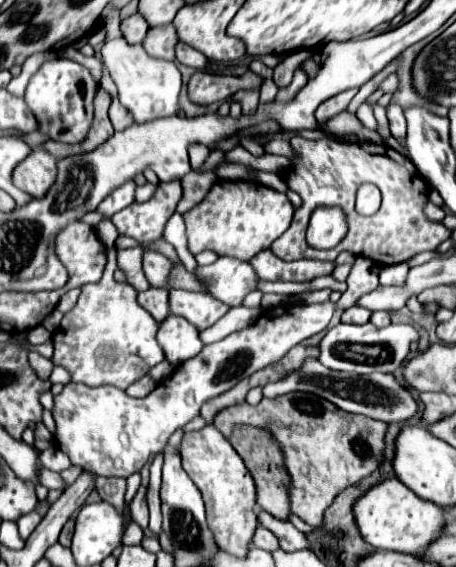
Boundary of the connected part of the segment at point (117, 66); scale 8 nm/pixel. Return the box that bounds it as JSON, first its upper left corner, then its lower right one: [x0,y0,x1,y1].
[102,37,182,123]

